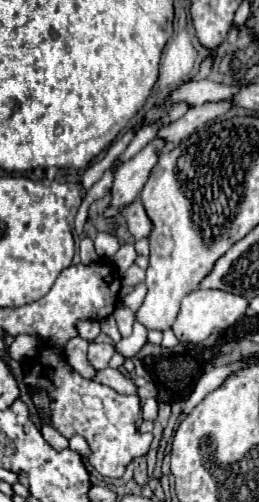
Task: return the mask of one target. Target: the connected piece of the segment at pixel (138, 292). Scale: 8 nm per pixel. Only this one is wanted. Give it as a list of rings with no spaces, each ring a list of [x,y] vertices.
[[[138,284],[128,296],[124,296],[124,300],[122,300],[122,304],[124,306],[128,306],[132,312],[136,312],[138,308],[140,308],[140,304],[144,302],[144,296],[146,296],[146,292],[148,292],[148,288],[146,288],[146,284]]]

